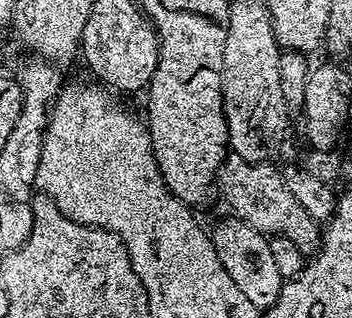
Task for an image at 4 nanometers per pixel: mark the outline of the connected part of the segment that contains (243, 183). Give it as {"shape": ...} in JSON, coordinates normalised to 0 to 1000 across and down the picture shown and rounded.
{"shape":[[[653,484],[642,497],[622,553],[622,613],[639,623],[639,638],[653,651],[659,673],[685,689],[713,720],[756,745],[813,748],[832,758],[866,808],[901,799],[912,777],[915,717],[838,632],[827,594],[815,594],[801,528],[784,525],[784,509],[707,513],[679,491]]]}

